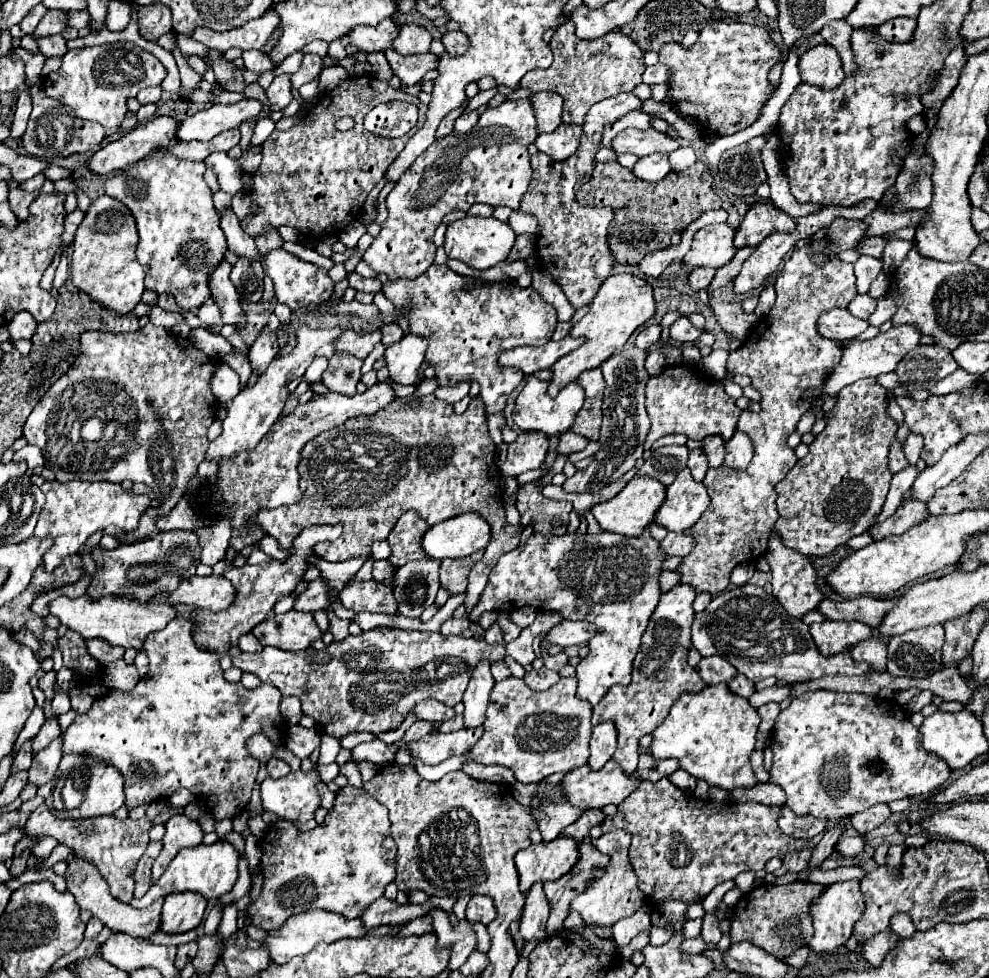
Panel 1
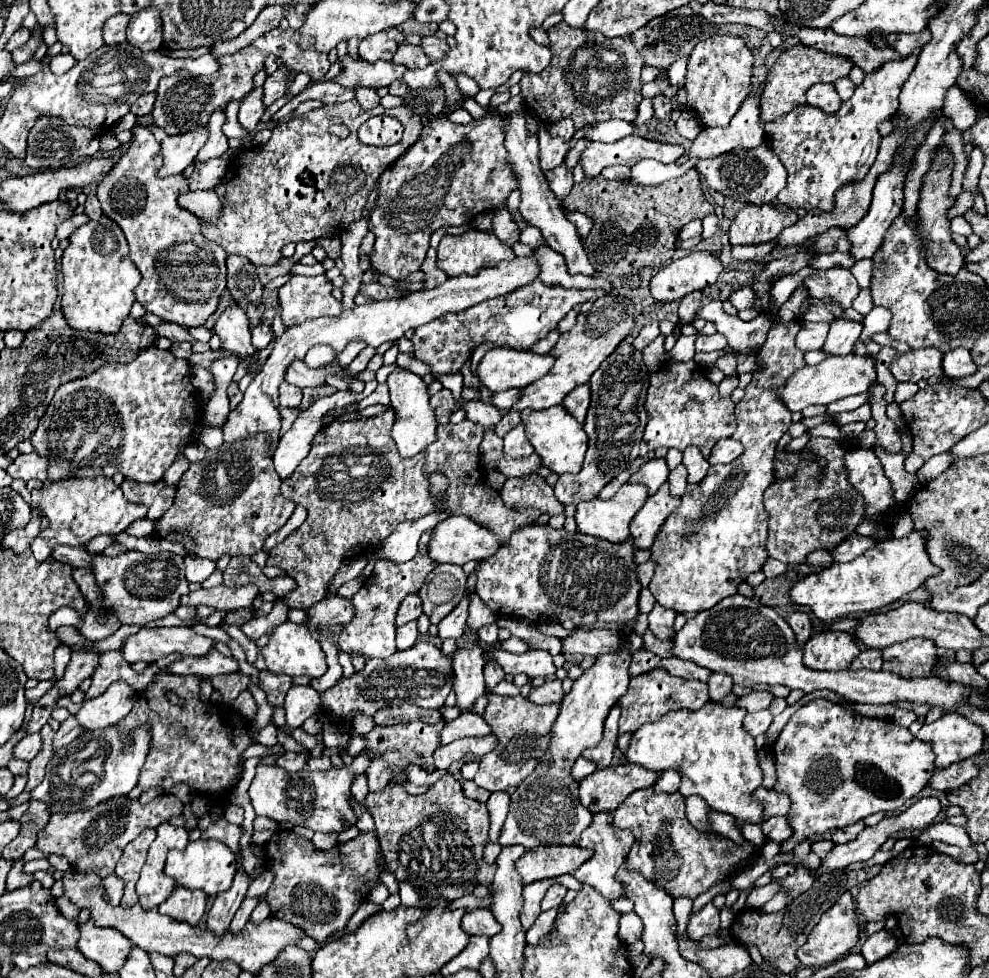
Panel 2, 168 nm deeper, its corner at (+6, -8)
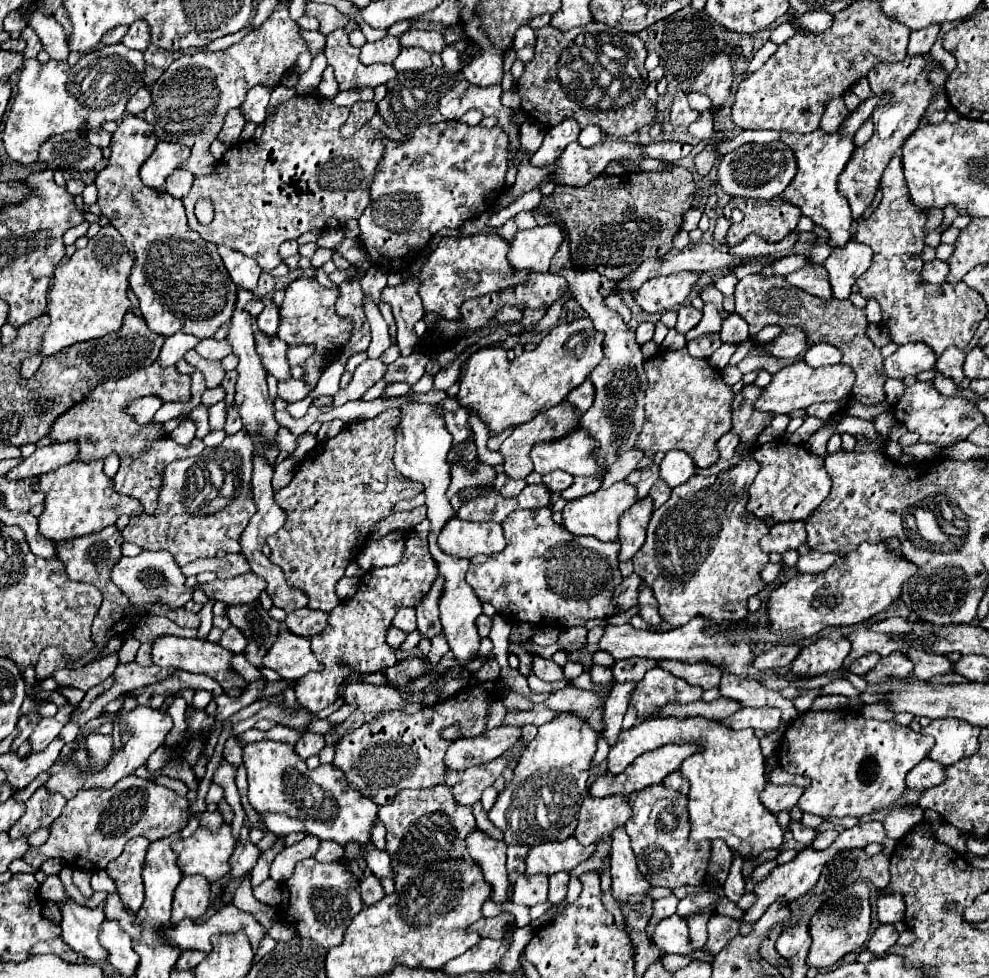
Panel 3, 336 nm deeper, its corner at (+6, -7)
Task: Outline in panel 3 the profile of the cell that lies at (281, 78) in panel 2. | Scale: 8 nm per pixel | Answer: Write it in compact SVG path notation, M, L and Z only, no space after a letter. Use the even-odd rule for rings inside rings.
M257 84L253 86L249 92L247 92L247 100L241 104L241 112L247 120L255 122L255 124L261 124L263 118L265 118L265 108L267 108L267 102L269 102L269 96L271 96L273 88L265 88L263 84Z

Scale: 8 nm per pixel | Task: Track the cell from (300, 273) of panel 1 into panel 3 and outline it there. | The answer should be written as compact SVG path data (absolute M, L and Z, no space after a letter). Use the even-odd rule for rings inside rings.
M297 278L293 280L287 290L285 290L285 300L279 308L281 322L279 322L279 332L277 336L285 340L289 346L297 344L315 344L317 354L311 358L303 368L305 368L305 382L309 388L313 388L323 372L323 368L331 362L331 356L335 356L349 340L351 336L351 324L347 320L341 320L335 314L335 298L337 298L337 288L323 288L315 278Z

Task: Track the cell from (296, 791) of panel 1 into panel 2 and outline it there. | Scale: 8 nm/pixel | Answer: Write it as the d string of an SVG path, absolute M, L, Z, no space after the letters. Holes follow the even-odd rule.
M365 753L357 755L349 767L331 767L329 771L303 769L301 773L287 773L277 765L259 765L257 775L249 787L249 799L257 815L269 817L273 821L291 821L295 825L305 825L323 833L341 833L343 829L357 823L357 815L349 803L353 799L351 783L367 767L369 757L365 757Z

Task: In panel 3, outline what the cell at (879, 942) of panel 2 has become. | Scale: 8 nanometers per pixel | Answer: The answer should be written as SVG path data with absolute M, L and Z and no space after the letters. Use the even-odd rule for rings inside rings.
M881 924L881 926L873 932L871 940L867 942L867 950L869 950L871 954L875 954L875 956L885 956L885 954L889 952L889 948L895 946L897 936L899 936L899 934L895 932L893 924Z

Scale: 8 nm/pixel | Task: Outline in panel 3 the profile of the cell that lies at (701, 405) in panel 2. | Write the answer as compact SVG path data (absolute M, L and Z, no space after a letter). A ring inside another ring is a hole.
M687 348L677 352L661 350L645 360L645 370L649 378L645 396L645 424L639 434L637 448L647 456L669 450L685 450L697 468L707 468L719 460L715 442L731 430L731 404L733 392L721 380L719 370L715 370L707 360L693 358Z

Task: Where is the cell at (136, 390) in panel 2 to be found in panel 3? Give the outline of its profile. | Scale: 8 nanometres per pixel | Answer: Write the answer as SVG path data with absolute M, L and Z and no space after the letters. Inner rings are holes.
M153 362L127 378L97 384L97 388L93 388L83 402L73 404L73 408L63 412L53 422L47 436L53 438L53 442L81 440L81 452L77 454L77 460L81 462L105 460L109 454L117 454L121 458L139 456L147 450L147 444L151 444L151 440L161 440L167 436L167 432L163 430L163 424L153 420L149 424L137 424L133 416L125 414L125 404L131 404L133 400L143 396L157 396L163 402L189 402L191 400L189 388L191 388L191 376L177 372L177 366L161 368L159 362Z

